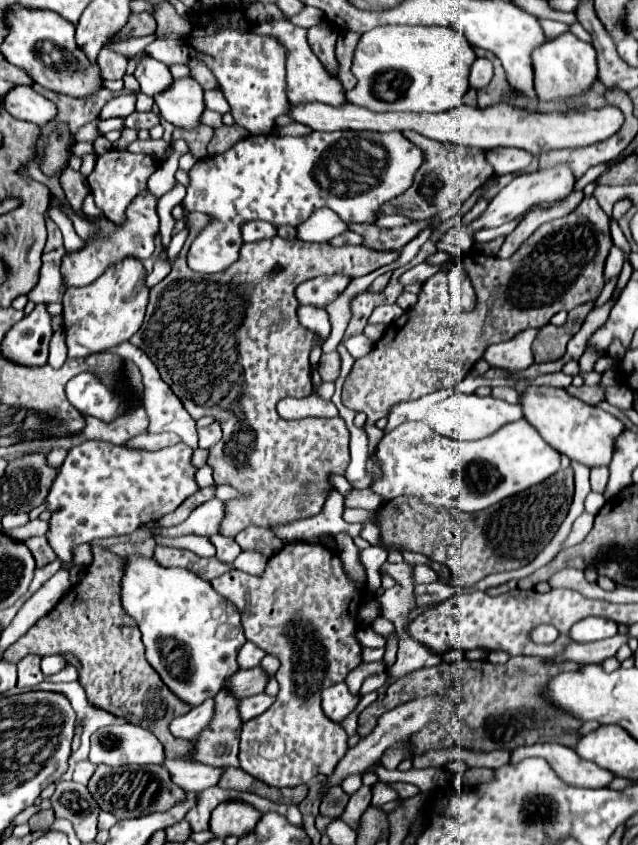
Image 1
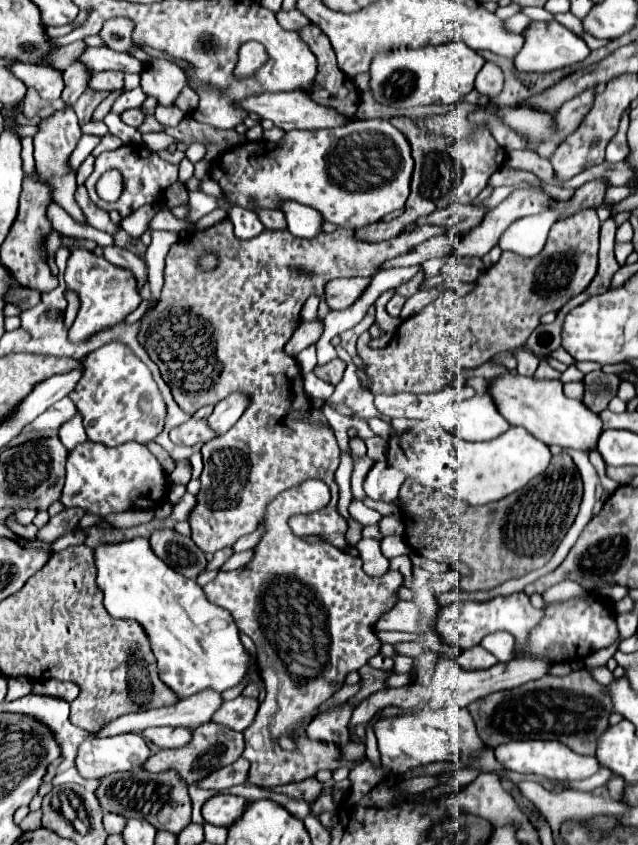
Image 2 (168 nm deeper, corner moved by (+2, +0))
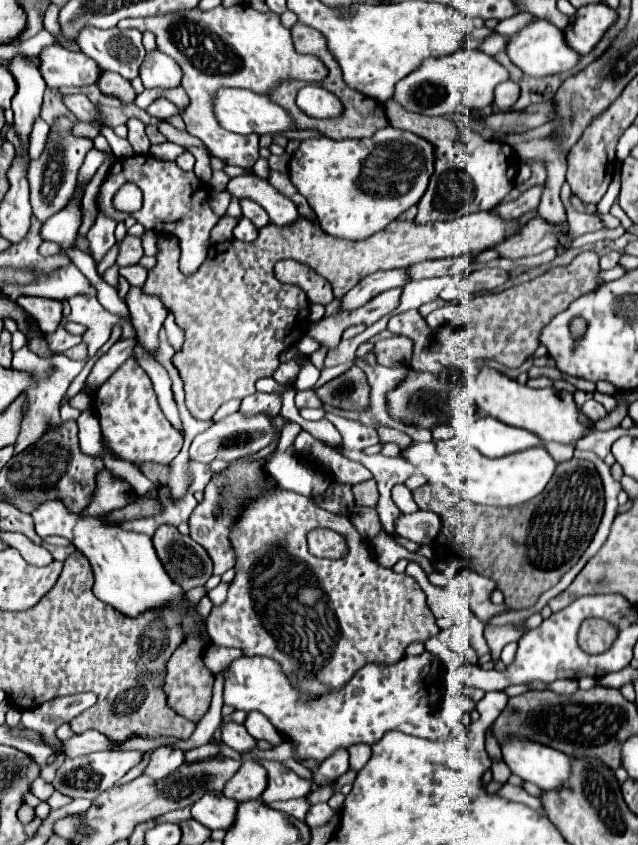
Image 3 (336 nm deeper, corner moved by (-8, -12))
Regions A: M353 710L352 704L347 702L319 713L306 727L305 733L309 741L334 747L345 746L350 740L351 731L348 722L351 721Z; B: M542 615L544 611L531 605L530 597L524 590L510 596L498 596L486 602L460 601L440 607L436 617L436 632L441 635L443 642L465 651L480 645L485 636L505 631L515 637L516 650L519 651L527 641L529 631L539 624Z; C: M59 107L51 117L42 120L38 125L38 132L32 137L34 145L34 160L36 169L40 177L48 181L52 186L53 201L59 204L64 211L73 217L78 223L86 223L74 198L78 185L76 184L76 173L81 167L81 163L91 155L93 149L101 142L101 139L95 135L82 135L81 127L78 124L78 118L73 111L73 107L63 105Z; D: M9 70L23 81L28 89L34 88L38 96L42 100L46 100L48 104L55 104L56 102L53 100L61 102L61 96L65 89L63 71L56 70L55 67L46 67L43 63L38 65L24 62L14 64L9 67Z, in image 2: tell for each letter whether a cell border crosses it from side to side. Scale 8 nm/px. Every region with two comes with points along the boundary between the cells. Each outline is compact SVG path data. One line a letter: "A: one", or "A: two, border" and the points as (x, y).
A: one
B: one
C: two, border (81, 134), (67, 162), (68, 167), (76, 172)
D: one

